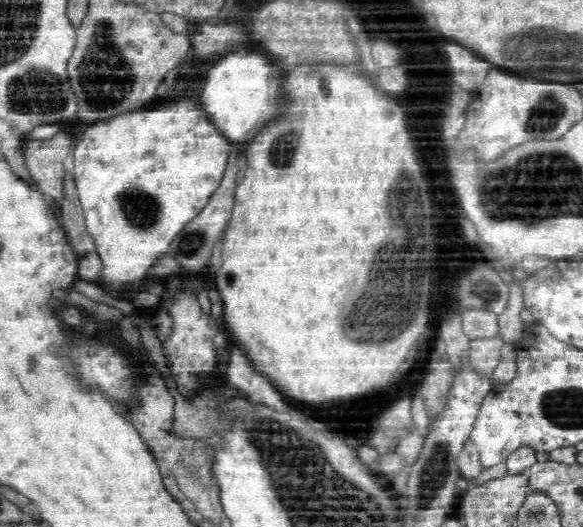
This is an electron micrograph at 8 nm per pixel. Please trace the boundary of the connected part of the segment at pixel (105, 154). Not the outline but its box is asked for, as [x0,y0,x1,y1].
[69,98,233,295]

